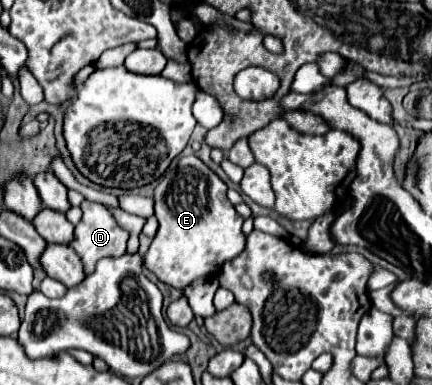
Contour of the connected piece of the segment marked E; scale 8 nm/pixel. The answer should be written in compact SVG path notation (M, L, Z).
M183 156L177 162L173 160L173 164L167 168L155 188L155 216L159 220L159 230L149 250L143 254L143 268L151 270L159 282L171 288L183 290L195 278L213 276L225 260L235 258L245 248L245 236L241 232L243 218L227 200L227 184L197 156Z

